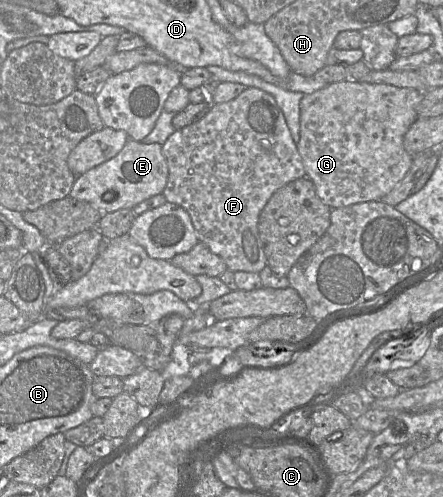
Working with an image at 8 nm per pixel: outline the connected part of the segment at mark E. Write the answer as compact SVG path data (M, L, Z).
M129 140L113 158L77 175L69 196L89 202L103 213L134 207L154 195L163 193L168 179L168 165L162 145Z

